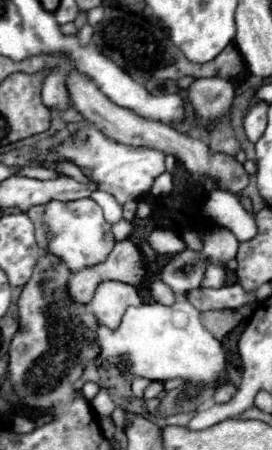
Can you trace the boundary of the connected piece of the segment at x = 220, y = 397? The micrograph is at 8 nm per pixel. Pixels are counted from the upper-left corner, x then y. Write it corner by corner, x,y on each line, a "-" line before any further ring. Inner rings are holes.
220,384
220,386
216,388
214,400
216,400
218,404
224,404
224,402
232,400
232,396
234,396
234,394
236,394
236,386
232,386
232,384

